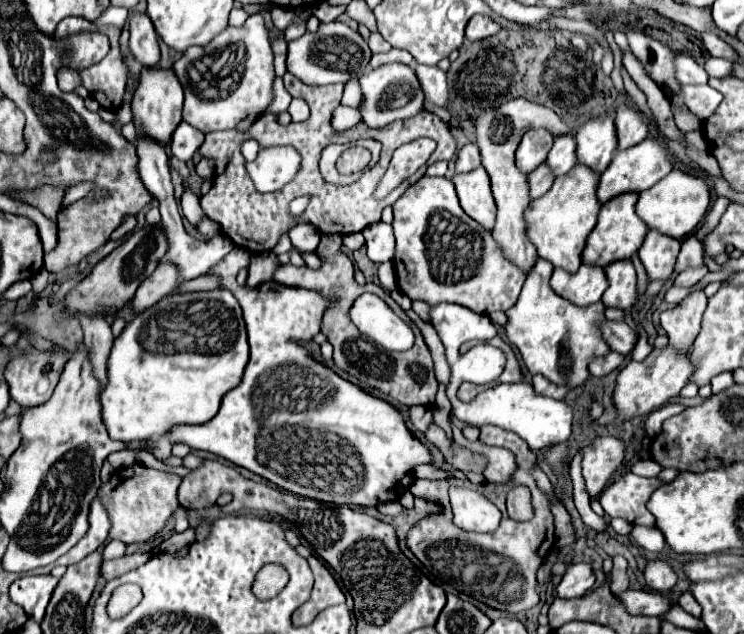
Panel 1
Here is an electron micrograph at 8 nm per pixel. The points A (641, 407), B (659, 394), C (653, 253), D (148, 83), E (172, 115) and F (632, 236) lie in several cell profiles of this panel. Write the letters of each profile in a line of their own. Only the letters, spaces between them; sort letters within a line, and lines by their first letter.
A B
C
D E
F

